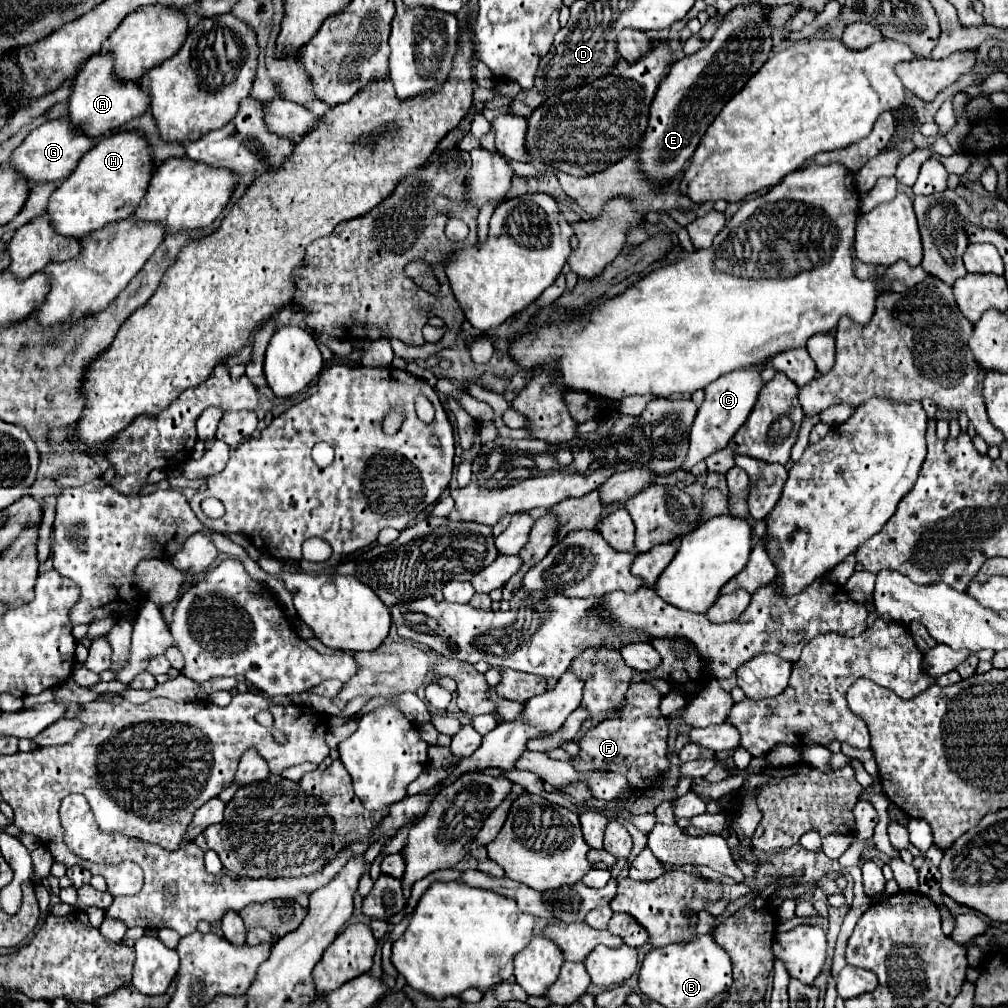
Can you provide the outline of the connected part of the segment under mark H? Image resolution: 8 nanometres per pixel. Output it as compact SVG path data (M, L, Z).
M117 132L101 138L79 160L73 174L51 194L47 216L51 218L53 230L61 236L81 240L93 230L101 230L113 222L129 218L145 196L151 174L153 162L141 132Z

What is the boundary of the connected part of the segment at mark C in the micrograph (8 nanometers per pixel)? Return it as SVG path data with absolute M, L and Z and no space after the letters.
M755 366L755 368L747 368L747 370L735 370L729 372L721 378L717 378L717 382L711 382L705 388L705 400L699 406L699 412L693 420L691 432L689 432L689 450L687 450L687 458L685 464L681 466L683 472L689 472L697 462L701 462L703 458L711 456L713 452L721 450L727 446L727 442L731 440L731 436L739 430L739 426L745 422L745 418L749 416L757 394L763 386L759 374L761 374L763 366Z

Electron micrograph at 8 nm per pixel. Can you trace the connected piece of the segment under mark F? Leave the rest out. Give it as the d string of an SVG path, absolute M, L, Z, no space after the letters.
M635 682L625 694L625 702L617 714L607 716L601 724L589 730L579 746L581 752L573 760L573 766L585 770L613 770L627 776L635 790L647 790L651 776L659 776L667 770L667 722L659 712L661 694L647 682Z

